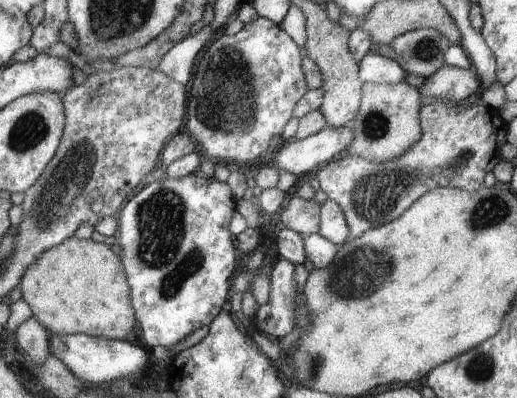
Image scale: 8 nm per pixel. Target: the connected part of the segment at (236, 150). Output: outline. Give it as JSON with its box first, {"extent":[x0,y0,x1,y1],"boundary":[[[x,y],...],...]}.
{"extent":[186,16,307,170],"boundary":[[[260,16],[244,25],[237,34],[224,34],[214,40],[206,48],[190,82],[189,120],[186,121],[186,128],[188,134],[198,140],[201,154],[238,162],[245,170],[248,164],[260,159],[267,152],[272,138],[281,136],[286,122],[295,116],[294,106],[307,93],[300,60],[302,56],[296,40],[278,24]]]}

